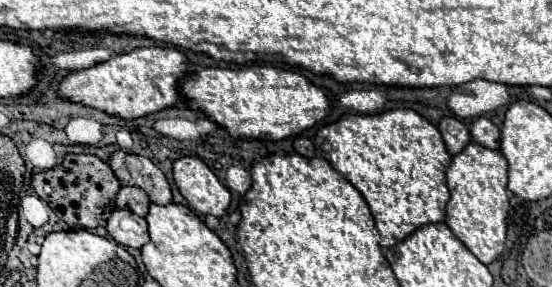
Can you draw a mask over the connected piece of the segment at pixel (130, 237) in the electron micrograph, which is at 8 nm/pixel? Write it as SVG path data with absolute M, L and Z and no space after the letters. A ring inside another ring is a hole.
M115 210L107 220L107 232L125 248L141 248L149 242L145 218L139 218L129 210Z

